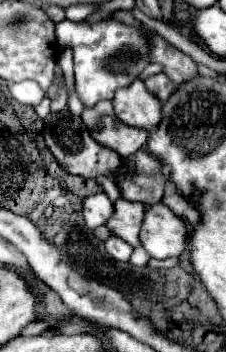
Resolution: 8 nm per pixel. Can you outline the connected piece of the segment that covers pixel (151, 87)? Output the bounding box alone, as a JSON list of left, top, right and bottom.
[145,74,175,102]

